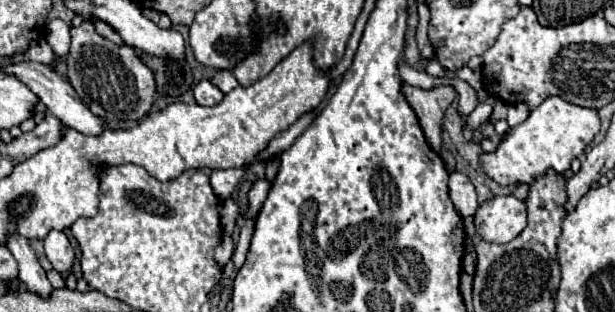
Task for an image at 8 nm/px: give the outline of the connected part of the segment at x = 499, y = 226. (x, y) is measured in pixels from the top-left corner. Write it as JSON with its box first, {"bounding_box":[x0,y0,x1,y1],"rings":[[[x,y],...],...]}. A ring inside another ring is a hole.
{"bounding_box":[473,196,527,244],"rings":[[[495,196],[479,204],[473,222],[485,242],[507,244],[527,226],[527,208],[515,196]]]}

